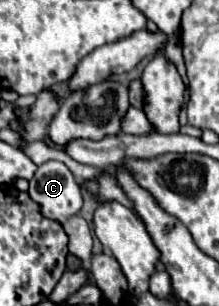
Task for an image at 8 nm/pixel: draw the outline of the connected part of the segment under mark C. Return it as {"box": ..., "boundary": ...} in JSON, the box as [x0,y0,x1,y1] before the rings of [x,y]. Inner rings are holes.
{"box":[29,160,83,222],"boundary":[[[49,160],[41,164],[29,184],[29,196],[51,220],[65,222],[83,206],[81,188],[77,186],[77,180],[63,162]]]}

